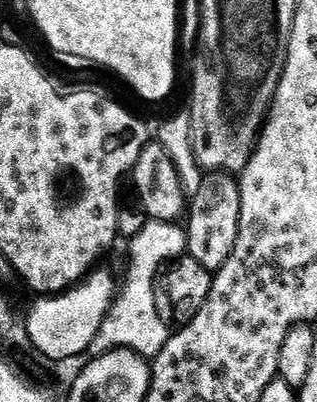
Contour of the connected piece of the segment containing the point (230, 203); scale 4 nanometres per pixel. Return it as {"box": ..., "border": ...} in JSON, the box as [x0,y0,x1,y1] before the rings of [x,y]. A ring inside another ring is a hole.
{"box":[185,174,241,271],"border":[[[215,174],[202,179],[202,185],[194,191],[189,202],[189,218],[185,248],[189,256],[209,271],[223,267],[225,260],[233,252],[233,244],[237,244],[237,232],[241,220],[241,196],[239,183],[227,174]],[[195,194],[195,198],[194,198]]]}

